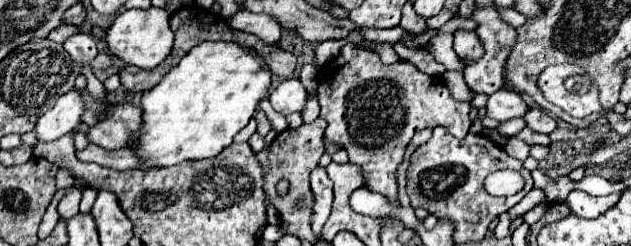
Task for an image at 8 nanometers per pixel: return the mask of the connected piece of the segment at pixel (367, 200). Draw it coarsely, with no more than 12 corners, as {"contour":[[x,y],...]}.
{"contour":[[357,190],[351,196],[355,212],[403,220],[405,228],[421,224],[411,206],[403,208],[383,194]]}

